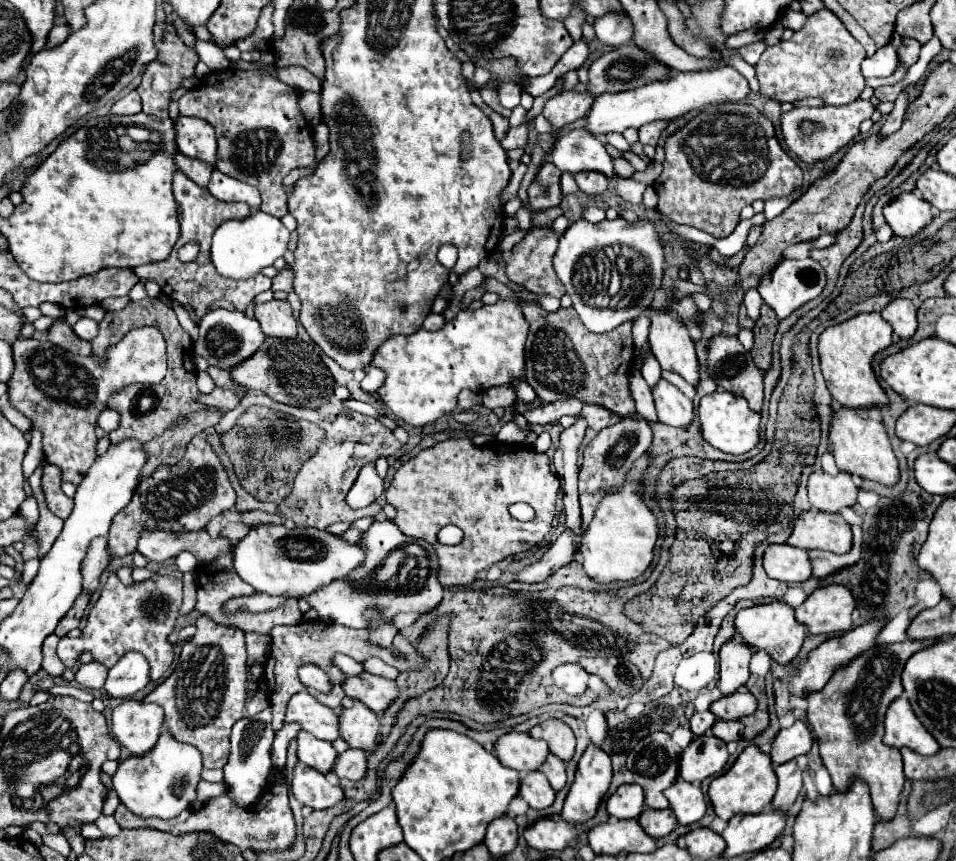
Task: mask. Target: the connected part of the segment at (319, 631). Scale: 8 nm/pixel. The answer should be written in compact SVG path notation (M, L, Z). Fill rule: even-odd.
M301 621L299 625L293 625L293 627L273 627L271 633L271 655L265 663L265 681L267 681L267 687L269 687L269 701L271 701L271 709L273 709L273 729L279 731L283 727L283 719L285 719L285 707L287 707L287 701L291 699L291 695L299 693L299 689L303 687L299 683L299 677L297 677L297 669L301 665L307 665L307 663L315 663L315 665L323 665L323 669L327 671L327 675L331 677L333 681L333 691L331 693L319 693L315 689L309 689L309 693L323 705L327 707L343 707L343 681L345 681L345 675L341 673L341 669L333 663L333 657L335 653L343 653L343 655L349 655L353 657L355 661L363 663L367 661L369 657L379 657L381 661L385 661L387 665L393 665L397 667L399 671L405 671L405 669L411 669L415 667L415 663L419 661L419 653L417 649L407 643L403 639L403 635L399 633L395 639L393 639L393 651L399 653L399 657L395 657L391 653L391 649L381 649L381 647L367 647L367 631L365 629L351 629L351 627L345 627L345 625L337 625L337 623L323 623L323 621Z

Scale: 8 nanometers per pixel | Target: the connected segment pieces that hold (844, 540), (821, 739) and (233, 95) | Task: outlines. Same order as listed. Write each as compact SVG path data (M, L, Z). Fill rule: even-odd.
M807 511L795 521L789 545L805 551L821 549L843 555L851 549L851 527L841 515L827 515L823 511Z
M905 639L901 643L881 647L881 651L867 649L847 667L835 671L823 691L817 695L807 695L809 723L817 737L821 759L833 779L835 791L845 793L853 779L865 781L873 799L873 809L881 821L891 821L895 817L899 795L905 785L901 753L883 743L883 719L887 707L903 695L901 671L907 659L935 641L937 639Z
M229 67L219 73L209 73L197 87L187 91L179 101L179 113L187 117L197 117L207 121L215 133L217 133L217 165L221 173L235 177L239 181L245 181L259 189L261 193L261 211L275 215L281 219L289 213L287 209L287 195L281 189L283 177L297 167L309 167L315 161L315 147L313 147L313 131L309 123L305 121L301 107L299 107L299 91L285 85L283 81L275 79L267 71L249 71L249 69L237 69Z

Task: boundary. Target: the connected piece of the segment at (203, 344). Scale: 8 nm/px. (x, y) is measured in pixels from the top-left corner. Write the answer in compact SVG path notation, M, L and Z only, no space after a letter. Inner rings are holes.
M211 309L211 311L207 311L207 315L205 315L205 317L201 319L201 323L199 323L199 339L195 341L193 351L195 351L195 355L201 355L203 359L207 359L209 365L231 371L233 367L237 367L239 363L243 363L245 359L249 359L251 355L255 355L255 351L261 347L263 341L265 341L265 333L261 331L257 319L249 319L245 313L239 313L239 311ZM223 331L231 331L231 333L235 333L237 339L241 339L239 349L235 349L233 353L223 353L223 355L217 353L217 347L225 341L225 339L223 339Z

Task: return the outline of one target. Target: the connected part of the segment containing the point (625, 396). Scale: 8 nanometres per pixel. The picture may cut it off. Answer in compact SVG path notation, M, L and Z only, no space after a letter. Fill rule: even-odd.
M527 303L523 311L531 325L525 345L525 379L541 401L551 403L575 397L581 403L601 405L619 417L635 411L635 401L629 391L631 361L635 359L629 321L613 329L613 333L597 335L585 331L573 307L561 307L557 313L547 313L543 307ZM577 357L583 365L577 365Z

